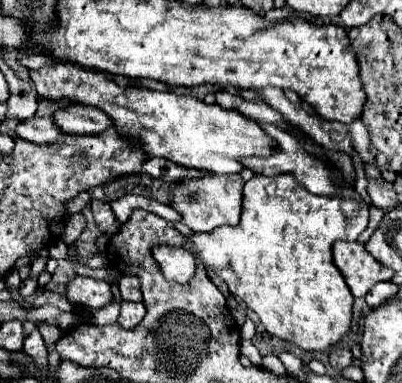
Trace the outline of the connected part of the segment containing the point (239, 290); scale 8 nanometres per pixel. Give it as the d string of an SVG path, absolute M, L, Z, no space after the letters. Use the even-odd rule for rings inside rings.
M282 173L282 175L276 175L276 177L256 175L254 179L246 181L246 185L244 185L242 217L240 217L240 223L238 223L236 227L218 227L218 229L210 231L210 233L192 233L192 235L188 237L188 241L190 241L192 247L186 247L186 245L184 245L184 247L170 247L170 245L164 245L164 243L162 243L162 245L156 245L156 247L152 249L152 257L154 257L154 261L158 263L158 267L162 269L162 275L166 277L166 281L170 281L170 283L180 283L180 285L188 285L190 279L196 275L196 263L198 263L198 257L200 257L200 261L202 261L206 273L208 273L210 277L220 277L220 279L228 285L230 293L232 293L234 297L240 297L240 299L248 305L248 309L252 309L252 311L260 317L262 325L266 327L266 331L268 331L270 335L276 335L276 337L280 337L280 339L284 339L284 341L288 341L288 343L294 343L294 345L298 345L298 347L304 349L304 351L330 351L330 349L350 331L350 323L352 323L352 305L354 305L354 295L350 293L350 289L348 289L348 285L346 285L346 281L344 281L344 275L338 271L338 267L336 267L334 261L330 259L330 257L332 257L332 243L338 241L338 239L358 239L358 235L360 235L366 227L368 227L368 207L364 205L364 201L362 201L354 191L350 191L350 195L338 195L338 199L322 199L322 197L312 195L310 191L306 191L306 187L302 187L290 173ZM346 201L350 201L350 203L358 209L358 215L354 215L354 217L344 215L342 205L344 205Z

